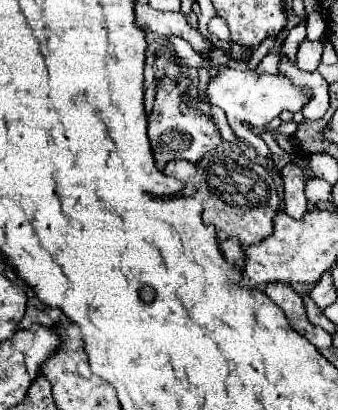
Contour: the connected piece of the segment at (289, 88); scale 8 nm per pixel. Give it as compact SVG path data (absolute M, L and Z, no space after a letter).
M219 68L219 72L209 78L209 84L205 88L205 98L201 102L223 108L229 120L231 122L235 120L235 134L243 138L245 132L241 122L249 122L251 126L265 126L283 110L299 112L307 100L309 100L309 92L295 88L287 76L265 74L265 72L261 74L255 70L239 72L233 68Z

